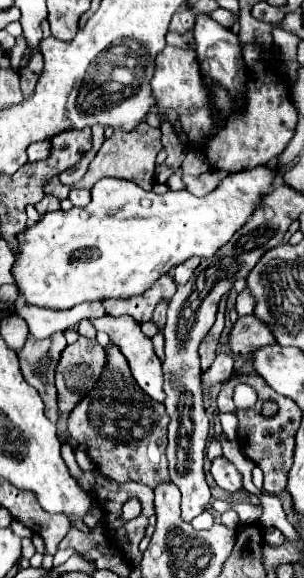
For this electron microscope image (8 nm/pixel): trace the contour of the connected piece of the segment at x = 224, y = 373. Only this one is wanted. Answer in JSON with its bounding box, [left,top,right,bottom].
[201,355,233,389]

